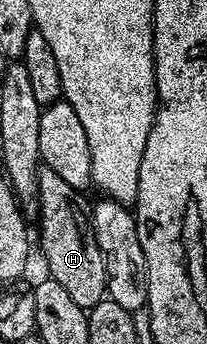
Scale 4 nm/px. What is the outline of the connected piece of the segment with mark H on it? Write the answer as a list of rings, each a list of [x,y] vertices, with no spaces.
[[[42,165],[37,174],[37,204],[41,218],[41,250],[45,253],[48,277],[58,282],[71,295],[79,308],[88,311],[107,294],[105,257],[93,235],[91,202],[80,190],[71,188],[51,168]]]

